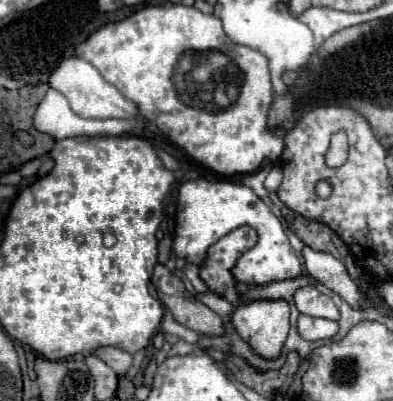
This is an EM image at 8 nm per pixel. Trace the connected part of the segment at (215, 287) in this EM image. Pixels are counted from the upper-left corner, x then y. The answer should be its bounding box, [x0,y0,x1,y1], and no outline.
[199,226,257,304]

